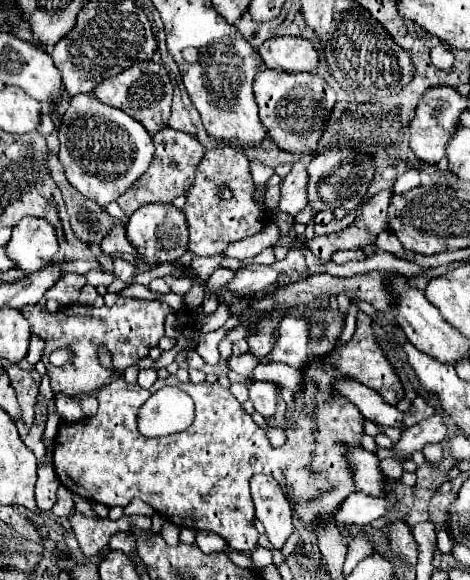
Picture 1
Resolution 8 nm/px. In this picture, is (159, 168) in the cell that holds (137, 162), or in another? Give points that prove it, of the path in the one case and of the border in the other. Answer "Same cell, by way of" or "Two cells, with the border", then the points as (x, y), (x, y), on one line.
Two cells, with the border (117, 201), (117, 198), (124, 194), (126, 189), (129, 189), (133, 182), (138, 180), (149, 167), (154, 156), (152, 137)

